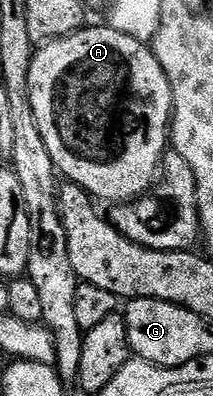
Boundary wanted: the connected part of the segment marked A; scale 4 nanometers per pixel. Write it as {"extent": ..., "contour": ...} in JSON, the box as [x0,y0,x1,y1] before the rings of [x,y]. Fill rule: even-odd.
{"extent":[28,25,174,205],"contour":[[[109,25],[90,26],[83,26],[82,30],[74,31],[71,35],[52,39],[48,43],[41,44],[35,50],[32,57],[32,69],[28,69],[28,97],[32,97],[32,113],[36,113],[36,125],[40,129],[40,137],[44,137],[44,145],[48,145],[48,153],[52,153],[55,168],[69,182],[84,188],[95,200],[107,199],[110,205],[121,205],[143,198],[155,186],[162,170],[162,159],[166,156],[168,140],[172,135],[172,120],[174,118],[172,85],[168,81],[160,61],[145,42],[136,40],[135,37],[126,36]]]}

